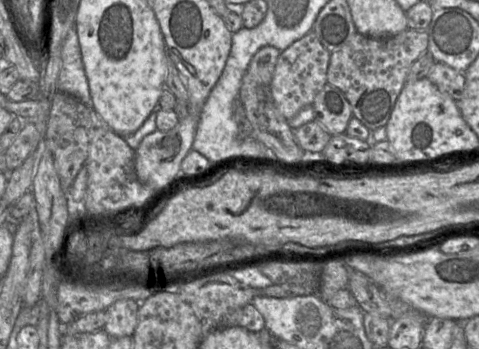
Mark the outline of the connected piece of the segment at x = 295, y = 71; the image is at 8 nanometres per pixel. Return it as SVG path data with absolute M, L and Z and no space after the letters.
M313 30L281 52L269 88L276 108L287 120L304 106L312 105L316 95L328 83L330 55Z

